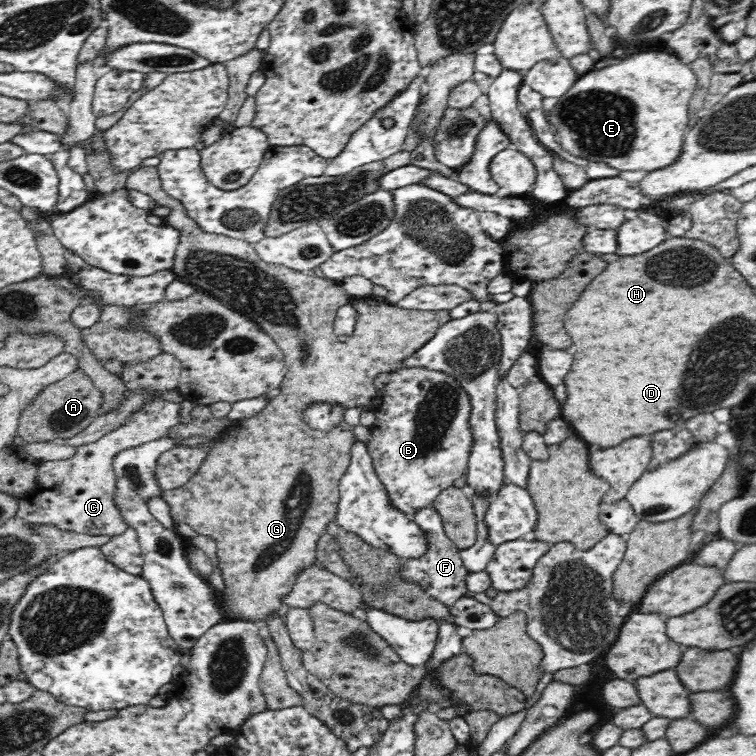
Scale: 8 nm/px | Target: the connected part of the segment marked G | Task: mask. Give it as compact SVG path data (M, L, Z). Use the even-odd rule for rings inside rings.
M144 166L140 170L137 170L128 176L126 180L126 189L128 191L138 190L138 192L146 194L152 198L157 206L167 206L171 208L169 215L163 218L164 225L172 226L180 231L180 242L175 252L174 267L172 271L176 273L178 280L190 283L197 290L207 293L211 297L217 298L222 304L227 307L231 307L235 311L242 313L246 318L254 321L262 330L266 331L273 339L274 342L283 350L287 371L283 381L281 382L280 394L276 398L272 399L271 402L266 405L264 410L260 410L256 416L248 418L248 420L233 422L230 425L229 431L221 436L218 441L215 442L214 446L210 448L210 452L204 458L204 462L200 464L198 472L194 474L192 478L186 484L176 488L174 490L166 490L162 492L163 499L170 506L170 515L174 522L185 522L188 526L191 526L198 534L212 537L216 542L216 552L218 557L218 568L222 573L223 580L225 582L225 588L223 590L223 604L226 609L226 620L230 621L246 621L250 623L259 624L260 629L264 630L265 619L271 613L278 613L278 615L284 616L286 614L286 605L282 598L292 590L294 582L296 582L296 574L302 572L304 568L312 566L315 562L316 556L316 544L322 534L325 533L327 524L331 520L335 520L336 510L338 510L338 500L340 500L340 493L338 493L338 486L340 477L347 471L350 464L350 450L352 450L352 444L356 442L354 437L353 427L345 422L338 424L336 428L332 430L314 430L307 425L307 422L302 418L302 411L310 404L338 404L344 408L358 407L361 408L364 405L372 406L375 403L377 390L374 387L374 378L382 372L394 372L402 368L402 360L412 356L418 348L422 348L426 342L436 334L436 330L446 324L451 318L449 315L450 310L416 310L400 308L396 304L388 304L382 300L377 306L369 306L363 298L356 298L355 296L350 297L344 288L333 281L329 281L325 278L320 278L317 275L309 276L306 272L300 272L299 270L290 269L281 265L270 265L263 262L259 257L255 249L255 245L251 242L246 242L242 239L230 238L223 234L212 234L207 233L195 223L194 220L188 217L186 208L178 200L171 198L164 191L161 186L160 177L158 176L158 169L154 166ZM346 303L352 303L354 309L358 311L358 318L355 324L354 332L348 338L348 342L340 342L338 335L333 331L333 322L335 320L335 314L338 308L344 306Z

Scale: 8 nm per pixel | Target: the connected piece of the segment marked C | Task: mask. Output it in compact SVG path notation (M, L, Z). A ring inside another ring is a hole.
M161 399L148 402L135 410L124 425L96 442L77 447L74 456L66 460L42 461L34 488L16 497L18 508L15 516L27 523L54 525L80 534L112 537L126 532L128 526L114 502L113 456L126 448L166 436L171 426L180 424L180 405Z

